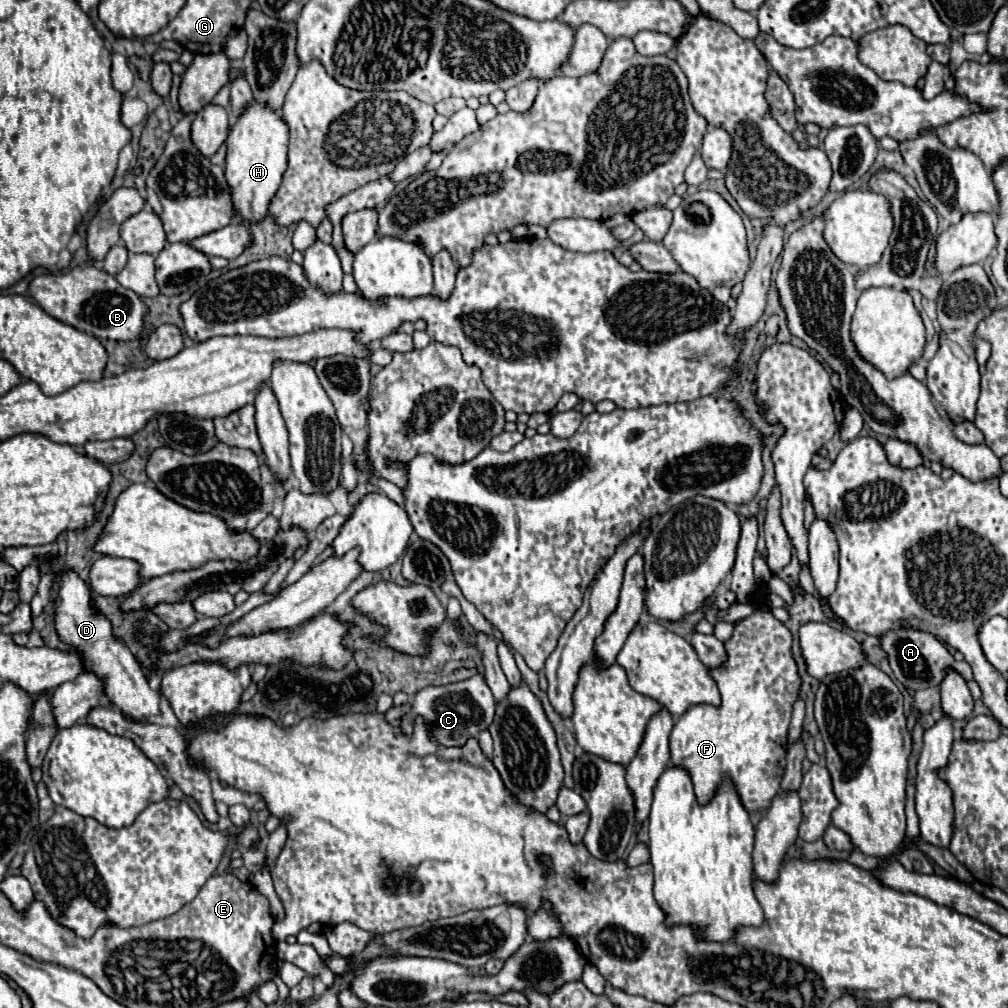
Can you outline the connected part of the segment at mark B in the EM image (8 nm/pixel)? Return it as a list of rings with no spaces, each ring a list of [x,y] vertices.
[[[88,265],[84,269],[74,267],[70,273],[64,275],[38,275],[30,281],[28,295],[50,317],[98,339],[132,341],[142,331],[142,317],[146,313],[142,299],[134,291],[122,287],[112,275],[96,269],[94,265]]]

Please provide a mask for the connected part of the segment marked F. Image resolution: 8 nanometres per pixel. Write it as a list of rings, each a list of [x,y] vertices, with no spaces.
[[[756,611],[754,615],[736,623],[732,639],[726,641],[728,661],[724,663],[724,667],[710,671],[710,675],[718,683],[722,705],[720,707],[694,705],[674,725],[670,735],[672,765],[684,767],[688,771],[694,783],[698,803],[712,801],[712,795],[716,795],[722,779],[730,779],[730,783],[736,787],[746,811],[766,811],[768,803],[772,803],[772,799],[778,795],[780,779],[786,767],[792,703],[798,699],[800,687],[800,677],[790,647],[792,647],[790,631],[770,613]]]

